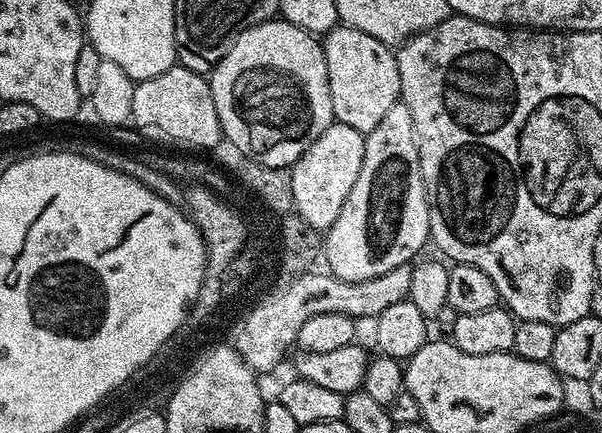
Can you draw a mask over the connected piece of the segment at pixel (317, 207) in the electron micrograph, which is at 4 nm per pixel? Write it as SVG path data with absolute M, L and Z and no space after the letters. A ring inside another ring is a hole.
M334 121L290 167L294 213L304 227L315 232L330 230L353 184L357 184L357 172L361 172L361 164L365 160L366 143L365 135L357 132L357 128L349 128L349 124Z

